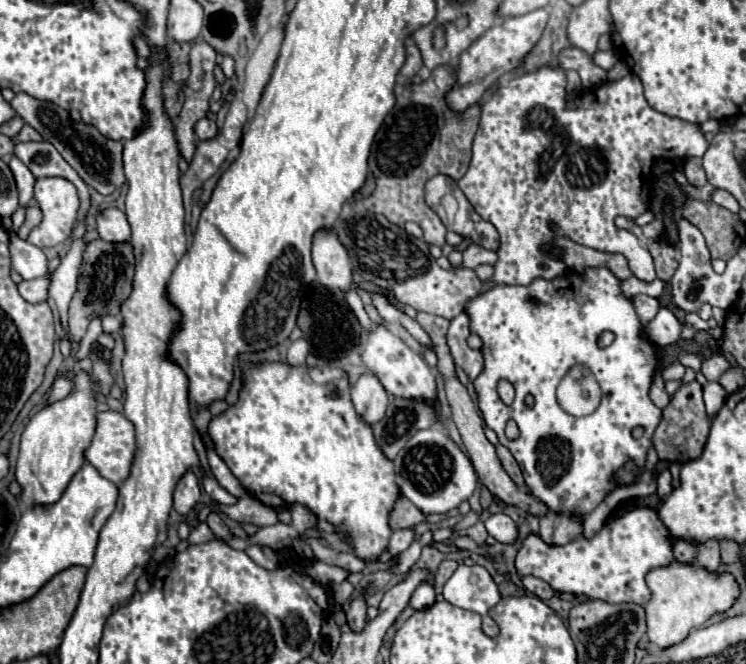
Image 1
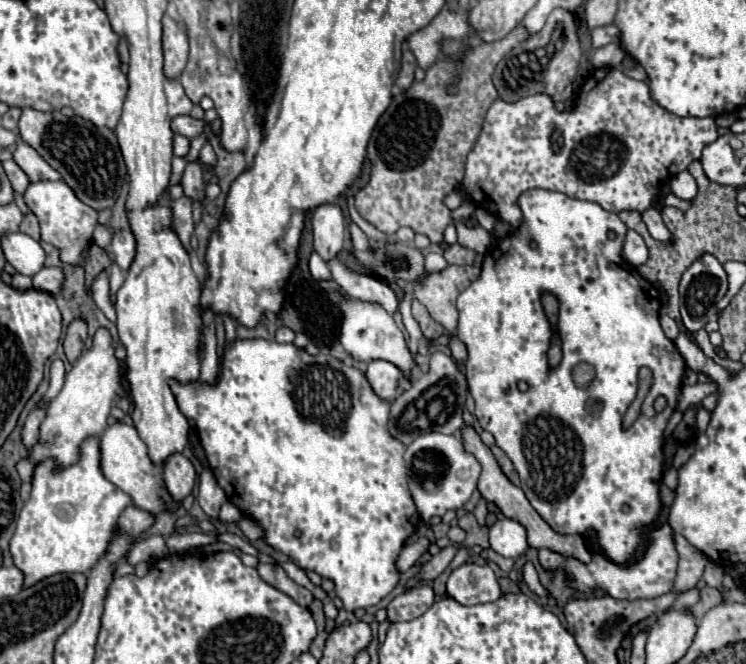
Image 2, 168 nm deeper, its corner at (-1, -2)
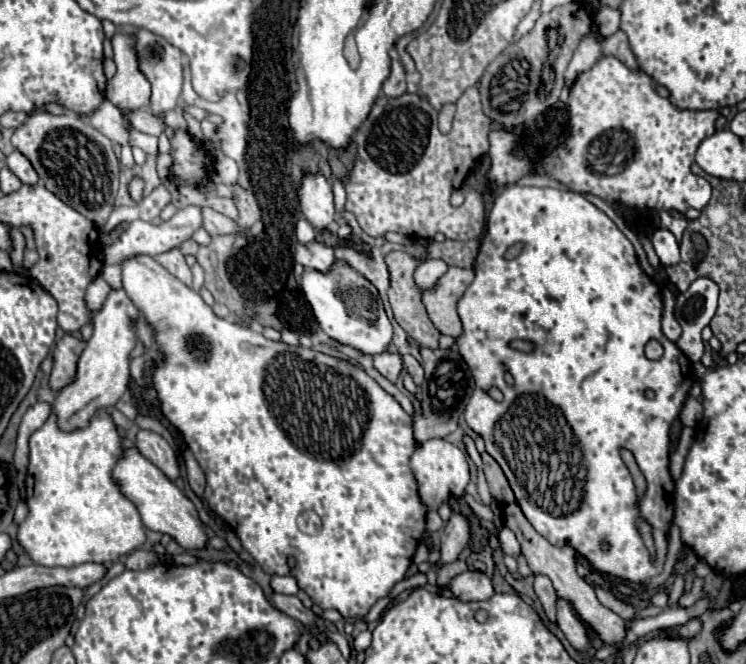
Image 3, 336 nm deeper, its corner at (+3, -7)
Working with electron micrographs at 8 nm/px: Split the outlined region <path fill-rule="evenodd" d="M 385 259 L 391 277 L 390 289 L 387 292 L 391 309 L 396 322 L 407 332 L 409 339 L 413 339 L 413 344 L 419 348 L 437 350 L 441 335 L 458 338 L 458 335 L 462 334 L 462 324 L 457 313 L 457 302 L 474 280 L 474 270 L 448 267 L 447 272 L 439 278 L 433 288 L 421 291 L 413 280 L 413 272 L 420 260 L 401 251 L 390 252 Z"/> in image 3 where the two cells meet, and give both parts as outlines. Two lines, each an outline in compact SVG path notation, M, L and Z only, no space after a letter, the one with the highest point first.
M393 251L385 256L386 264L390 269L390 289L387 292L393 315L402 327L407 332L409 339L413 339L413 344L419 348L428 348L437 350L439 348L440 332L435 328L434 324L428 317L426 307L422 303L421 297L423 291L416 287L413 280L413 272L418 267L420 260L415 259L401 251Z
M448 267L433 288L424 290L422 303L428 317L440 335L458 338L462 334L462 324L457 313L457 302L474 280L473 269Z

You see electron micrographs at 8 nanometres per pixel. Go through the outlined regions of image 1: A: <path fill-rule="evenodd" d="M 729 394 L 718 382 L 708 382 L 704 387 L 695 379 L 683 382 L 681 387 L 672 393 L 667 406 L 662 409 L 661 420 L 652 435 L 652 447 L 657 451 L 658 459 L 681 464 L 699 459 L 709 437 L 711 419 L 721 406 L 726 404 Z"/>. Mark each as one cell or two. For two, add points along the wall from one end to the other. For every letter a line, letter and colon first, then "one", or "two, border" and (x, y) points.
A: two, border (703, 387), (702, 399), (705, 411), (710, 419)

